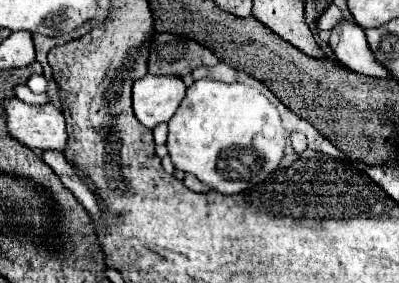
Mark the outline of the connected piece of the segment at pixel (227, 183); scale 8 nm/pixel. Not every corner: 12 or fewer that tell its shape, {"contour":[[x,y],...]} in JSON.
{"contour":[[195,80],[177,170],[221,194],[267,180],[287,132],[257,88]]}

